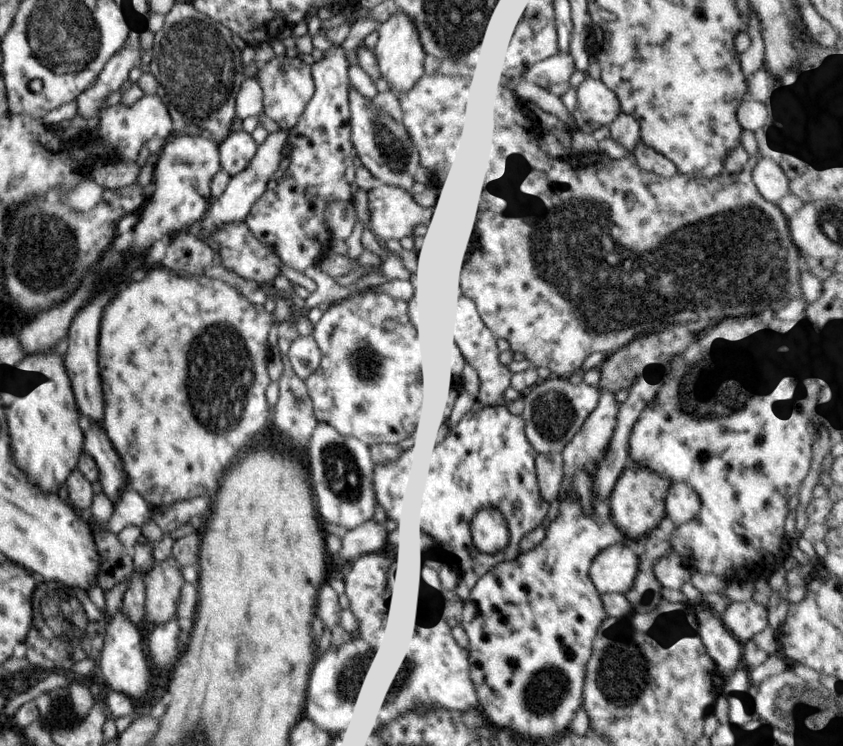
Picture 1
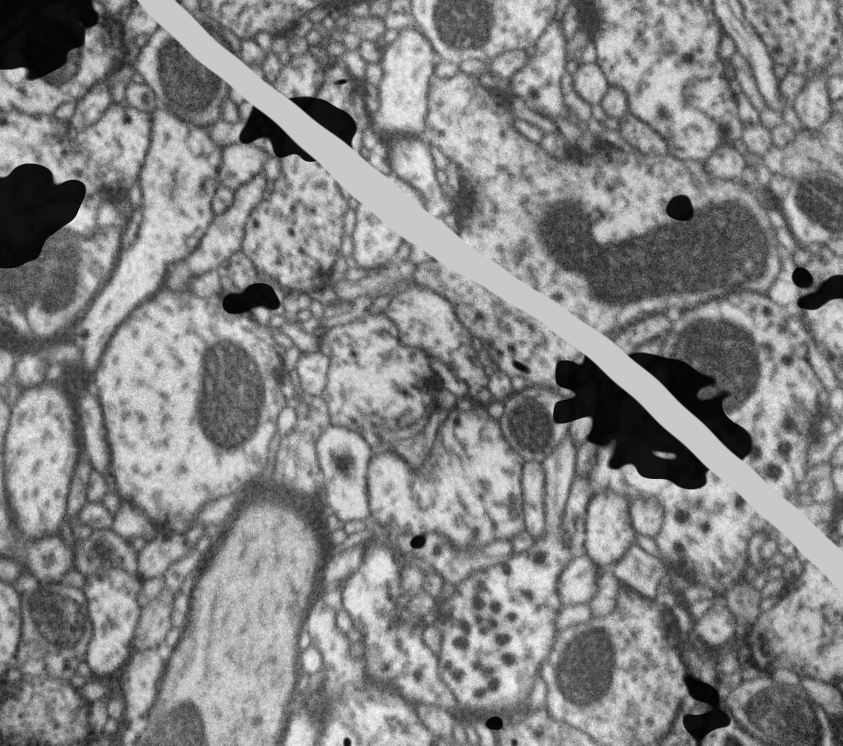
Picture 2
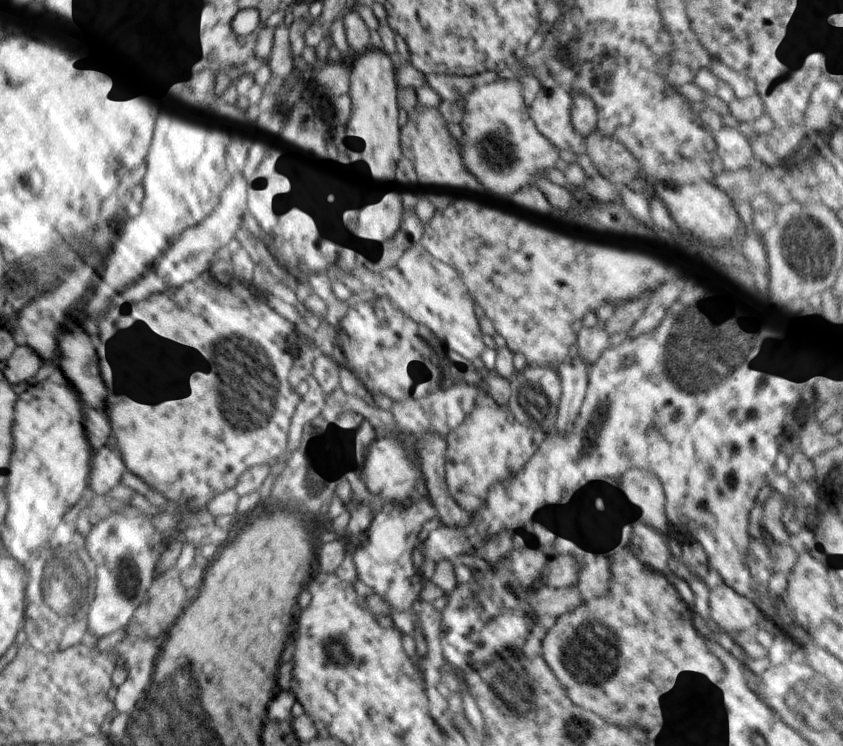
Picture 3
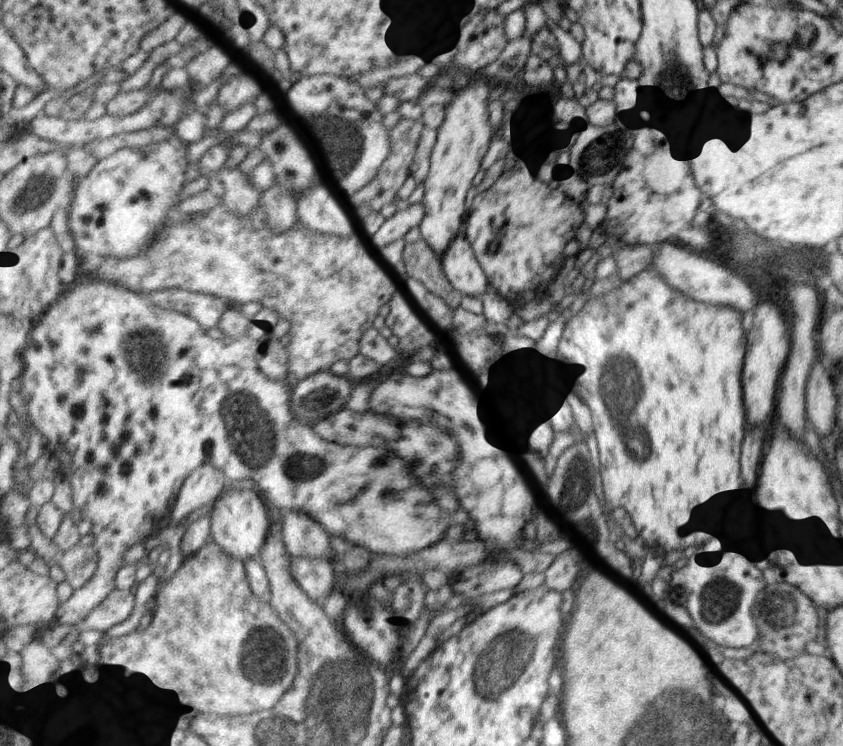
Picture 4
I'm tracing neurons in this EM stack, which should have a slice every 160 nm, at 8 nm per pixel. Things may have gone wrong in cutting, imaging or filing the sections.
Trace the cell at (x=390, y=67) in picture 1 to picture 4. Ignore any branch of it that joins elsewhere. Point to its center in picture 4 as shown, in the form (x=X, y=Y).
(x=461, y=142)

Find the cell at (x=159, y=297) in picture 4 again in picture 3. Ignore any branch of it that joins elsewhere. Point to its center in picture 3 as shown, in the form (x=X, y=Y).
(x=666, y=295)

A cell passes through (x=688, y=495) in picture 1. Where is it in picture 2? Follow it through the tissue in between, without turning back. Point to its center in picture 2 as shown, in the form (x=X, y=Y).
(x=646, y=513)

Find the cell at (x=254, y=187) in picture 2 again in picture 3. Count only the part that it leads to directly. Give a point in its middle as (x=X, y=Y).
(x=193, y=254)

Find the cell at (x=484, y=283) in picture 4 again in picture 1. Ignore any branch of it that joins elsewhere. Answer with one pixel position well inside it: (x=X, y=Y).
(x=395, y=213)

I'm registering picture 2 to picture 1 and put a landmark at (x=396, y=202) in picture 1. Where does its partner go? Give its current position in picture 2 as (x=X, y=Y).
(x=423, y=195)

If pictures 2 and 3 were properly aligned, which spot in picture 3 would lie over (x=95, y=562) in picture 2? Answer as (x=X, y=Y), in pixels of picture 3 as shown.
(x=115, y=529)

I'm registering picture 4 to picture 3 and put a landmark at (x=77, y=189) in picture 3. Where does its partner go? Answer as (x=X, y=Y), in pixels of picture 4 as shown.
(x=761, y=195)

